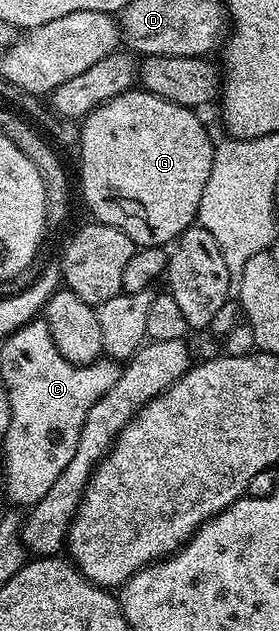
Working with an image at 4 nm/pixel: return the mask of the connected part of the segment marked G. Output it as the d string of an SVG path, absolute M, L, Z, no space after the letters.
M143 90L124 92L118 98L98 106L90 115L85 116L78 128L78 149L80 148L80 188L84 191L84 200L93 212L95 219L101 224L109 224L122 230L132 239L132 243L141 248L168 246L181 236L185 230L197 223L196 211L202 202L202 190L206 190L206 181L210 179L210 166L214 162L214 139L208 133L208 128L199 120L197 113L181 104L170 102L161 96L155 96Z

